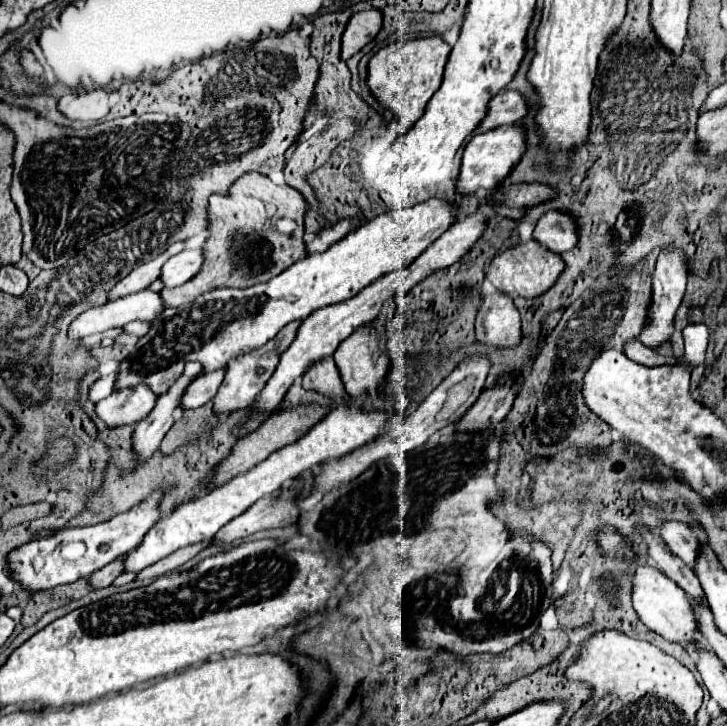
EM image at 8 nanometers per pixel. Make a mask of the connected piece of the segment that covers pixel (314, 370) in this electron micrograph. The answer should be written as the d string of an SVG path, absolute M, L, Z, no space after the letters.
M321 359L303 373L303 387L315 389L329 397L345 397L339 369L333 359Z

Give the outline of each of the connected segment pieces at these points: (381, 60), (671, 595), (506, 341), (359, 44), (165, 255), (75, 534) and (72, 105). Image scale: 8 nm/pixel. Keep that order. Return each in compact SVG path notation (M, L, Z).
M423 37L403 43L391 43L369 61L367 85L371 93L375 95L375 99L387 105L387 109L399 119L405 129L415 125L415 121L425 113L425 107L433 93L441 87L449 51L451 47L441 37Z
M649 565L637 567L635 577L633 577L633 607L639 613L641 621L651 631L661 635L663 639L667 639L671 643L679 643L679 645L701 641L699 623L697 623L695 609L691 607L689 597L673 581L667 581L667 577L663 577L663 573L659 573L659 569L649 567Z
M499 291L483 297L475 319L475 337L485 345L495 347L513 347L519 343L521 321L513 297Z
M367 11L355 13L343 33L343 43L341 43L343 61L347 61L357 51L361 51L369 41L373 41L379 29L381 29L381 13L371 13L371 15Z
M177 241L177 243L173 243L167 251L163 251L159 257L155 257L153 261L143 263L143 265L137 265L125 279L121 279L121 281L111 289L109 299L113 301L113 299L119 299L119 297L123 297L123 295L127 295L127 293L135 293L135 291L139 291L139 289L147 289L155 279L159 279L159 273L161 273L161 267L165 265L165 261L167 261L169 257L173 257L175 253L183 251L183 247L185 247L185 241Z
M155 489L135 507L119 515L113 515L109 521L77 529L61 529L51 537L43 537L13 549L11 553L7 553L7 567L11 579L17 581L25 591L43 591L63 583L77 581L79 577L89 577L95 569L101 569L103 565L115 561L115 557L133 551L143 541L147 531L161 519L159 507L163 497L165 491Z
M103 89L63 95L59 101L59 109L73 121L97 121L109 113L111 95Z

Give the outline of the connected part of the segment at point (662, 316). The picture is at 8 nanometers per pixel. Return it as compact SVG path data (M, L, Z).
M663 249L657 257L657 265L651 277L651 303L649 303L649 311L647 311L647 323L643 325L641 333L639 333L639 341L645 347L657 349L663 343L671 341L671 335L675 331L675 313L681 305L683 293L685 293L685 285L687 285L687 255L681 249Z

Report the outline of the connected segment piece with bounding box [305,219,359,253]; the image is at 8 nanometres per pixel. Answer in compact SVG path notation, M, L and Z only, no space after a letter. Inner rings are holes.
M343 219L337 225L321 229L311 241L307 241L307 245L305 245L307 253L323 253L333 243L337 243L341 237L345 237L347 233L357 229L357 225L359 225L359 219Z

